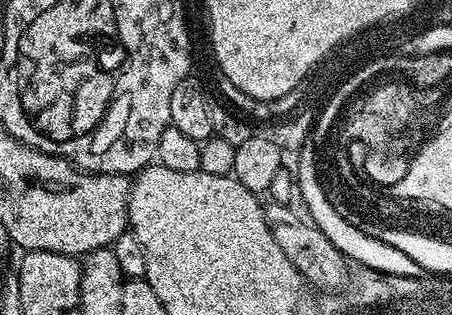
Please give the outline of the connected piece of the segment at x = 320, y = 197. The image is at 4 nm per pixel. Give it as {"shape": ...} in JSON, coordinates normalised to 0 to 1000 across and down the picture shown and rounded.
{"shape":[[[664,508],[657,543],[657,600],[662,603],[675,654],[681,660],[681,686],[692,692],[701,724],[719,737],[719,752],[737,771],[737,787],[763,794],[770,806],[783,810],[783,822],[810,848],[830,851],[852,863],[861,876],[916,876],[934,873],[940,860],[925,844],[923,825],[900,813],[896,800],[869,784],[865,775],[847,771],[821,746],[785,705],[777,708],[763,683],[750,679],[746,657],[732,644],[726,597],[710,597],[697,568],[699,540],[692,540],[688,517],[679,508]]]}

